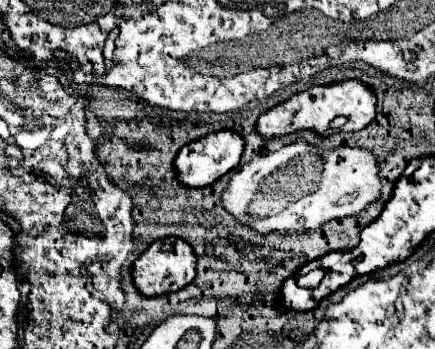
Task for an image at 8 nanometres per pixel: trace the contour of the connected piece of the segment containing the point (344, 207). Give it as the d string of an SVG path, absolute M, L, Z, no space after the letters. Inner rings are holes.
M297 139L239 167L223 191L223 209L259 233L301 233L319 229L325 221L361 213L379 199L381 183L379 165L371 151L343 145L317 153L311 143Z

